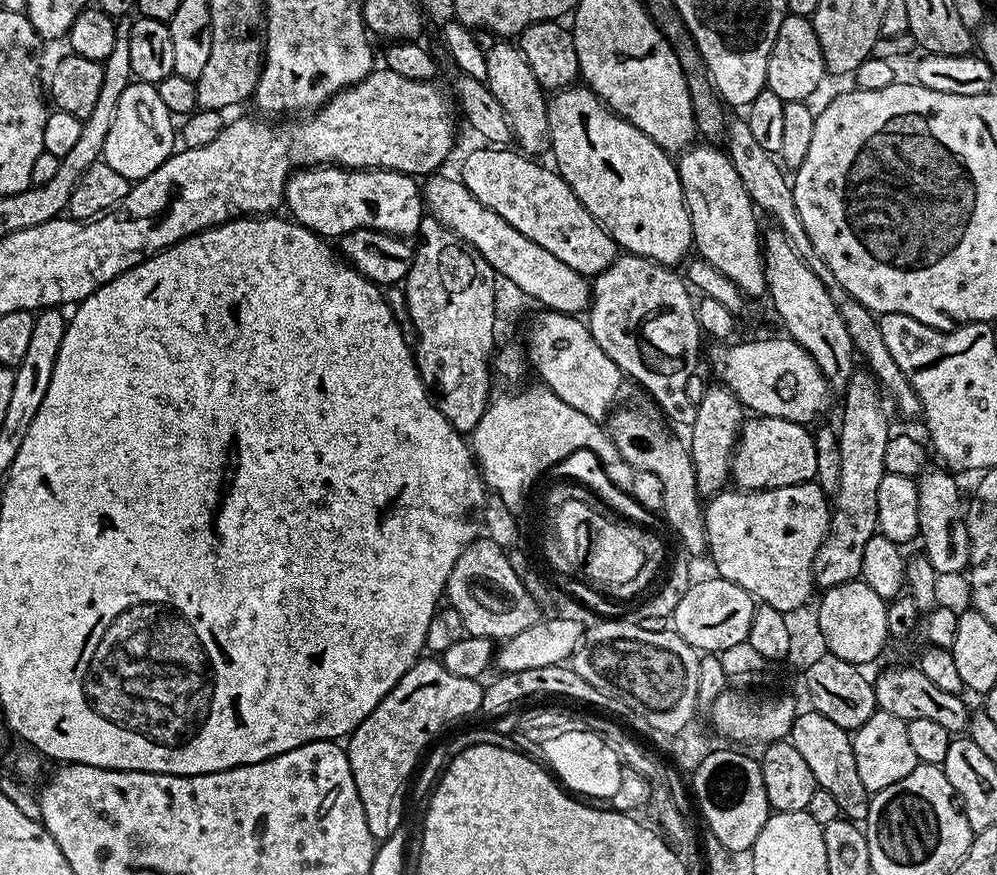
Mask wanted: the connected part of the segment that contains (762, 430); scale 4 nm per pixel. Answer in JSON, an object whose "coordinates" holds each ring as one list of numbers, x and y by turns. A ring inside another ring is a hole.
{"coordinates":[[753,415,745,419,732,454,731,483,746,492,761,492,815,481,818,461,813,433,808,431,805,425,786,418]]}

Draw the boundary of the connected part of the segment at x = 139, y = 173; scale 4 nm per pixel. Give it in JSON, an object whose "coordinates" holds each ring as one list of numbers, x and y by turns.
{"coordinates":[[133,82,122,90,122,98,118,98,118,108,114,110,114,120,110,122,110,132,106,134,106,146,102,157,122,178,145,180,162,162,166,162,178,148,178,128,174,117,162,98,158,98,156,85]]}

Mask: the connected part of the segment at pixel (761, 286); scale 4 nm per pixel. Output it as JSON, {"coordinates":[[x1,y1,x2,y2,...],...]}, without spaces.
{"coordinates":[[716,146,689,147,679,153,678,167,684,201,692,223,692,242,698,256,740,288,751,298,765,291,762,232,756,229,758,209,752,203,738,170,730,162,727,151]]}

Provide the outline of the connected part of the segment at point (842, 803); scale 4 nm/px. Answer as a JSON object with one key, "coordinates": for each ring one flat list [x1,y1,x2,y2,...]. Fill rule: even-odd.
{"coordinates":[[811,710,797,713,788,737,798,754,810,767,817,787,828,790,838,803,841,815,847,820,862,824,869,816,870,794,865,790,854,762,851,735,845,728,835,725,830,718]]}

